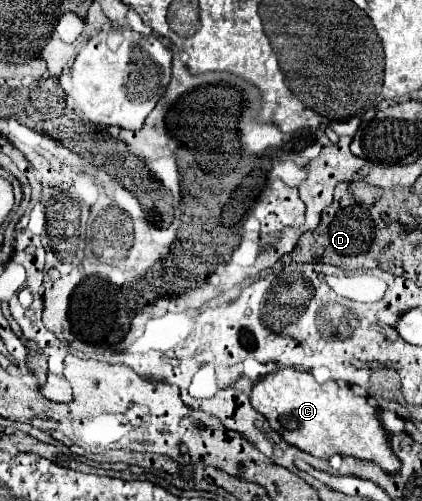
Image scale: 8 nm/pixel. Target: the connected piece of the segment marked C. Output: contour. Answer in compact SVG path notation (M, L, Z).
M279 368L253 384L251 406L261 412L271 428L281 432L289 444L313 456L329 458L341 452L359 460L373 460L387 472L399 470L399 460L389 448L387 432L377 418L375 404L365 396L355 396L349 386L341 386L335 380L319 384L307 370Z

